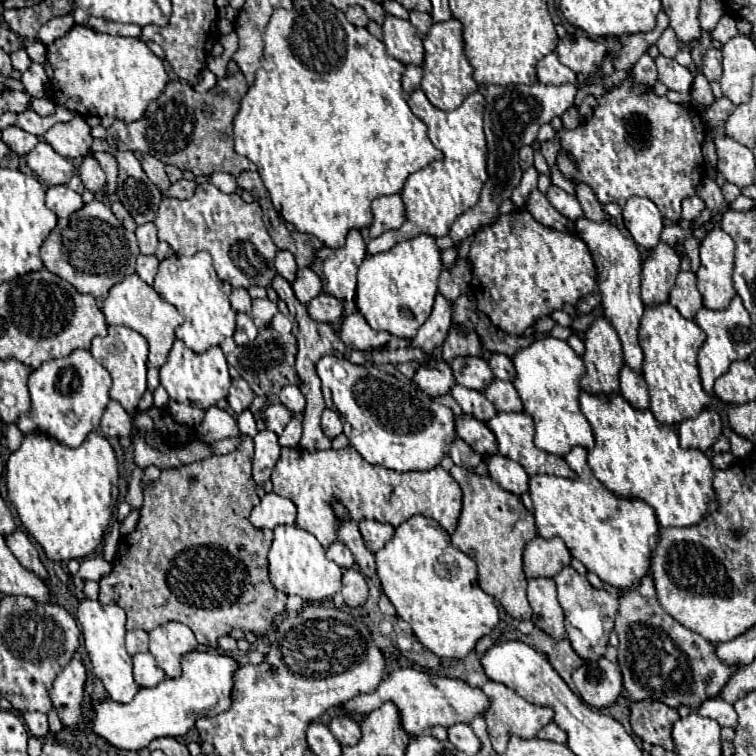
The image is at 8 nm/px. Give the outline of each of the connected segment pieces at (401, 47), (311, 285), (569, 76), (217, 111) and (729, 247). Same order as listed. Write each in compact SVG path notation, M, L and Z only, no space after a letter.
M386 15L384 19L384 45L388 53L402 61L404 65L420 65L424 61L424 47L422 39L418 37L418 31L408 19L398 19L394 15Z
M304 267L304 269L298 269L298 275L296 275L296 281L292 283L292 289L294 289L296 299L302 305L308 305L316 295L320 295L322 281L310 267Z
M554 51L538 61L536 71L538 71L538 81L544 85L564 85L576 81L576 73L570 71L566 65L562 65Z
M242 71L224 75L216 87L206 93L194 91L194 87L182 81L170 81L162 95L154 99L144 117L134 123L114 121L108 129L106 141L118 151L140 151L150 153L162 163L176 165L178 169L190 169L194 175L212 175L226 171L238 177L242 171L256 171L256 165L234 151L232 139L232 117L238 113L240 99L246 95L248 81Z
M714 227L700 243L700 269L698 269L698 289L704 297L704 307L708 309L726 309L732 297L736 295L732 287L732 269L734 269L734 241L720 227Z

